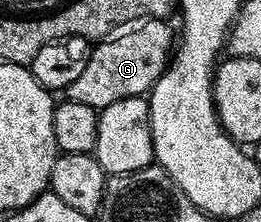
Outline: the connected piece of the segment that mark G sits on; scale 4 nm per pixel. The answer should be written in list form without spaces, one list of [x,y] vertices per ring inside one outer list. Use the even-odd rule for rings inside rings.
[[[144,18],[138,25],[96,42],[85,70],[65,89],[66,98],[102,109],[125,97],[146,96],[165,73],[177,43],[176,32],[171,32],[169,24],[167,19]]]

